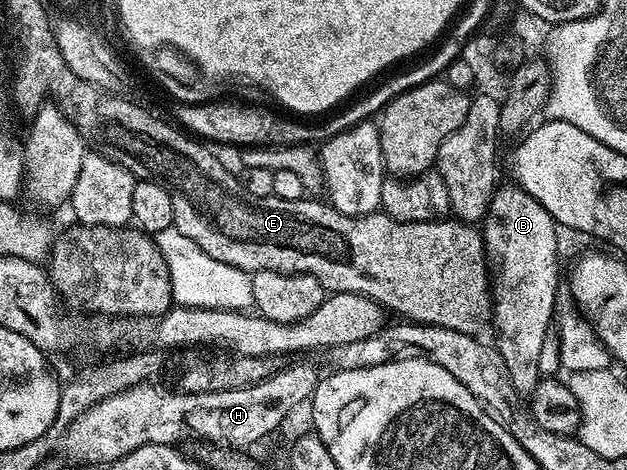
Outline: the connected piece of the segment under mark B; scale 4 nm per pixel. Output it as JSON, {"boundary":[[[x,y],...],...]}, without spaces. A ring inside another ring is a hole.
{"boundary":[[[516,183],[508,184],[502,184],[494,193],[483,222],[485,256],[495,274],[495,284],[491,289],[491,325],[497,328],[495,347],[507,367],[511,387],[518,397],[529,399],[543,380],[539,371],[539,355],[545,337],[551,333],[553,312],[557,309],[559,226],[538,201],[531,199]]]}

